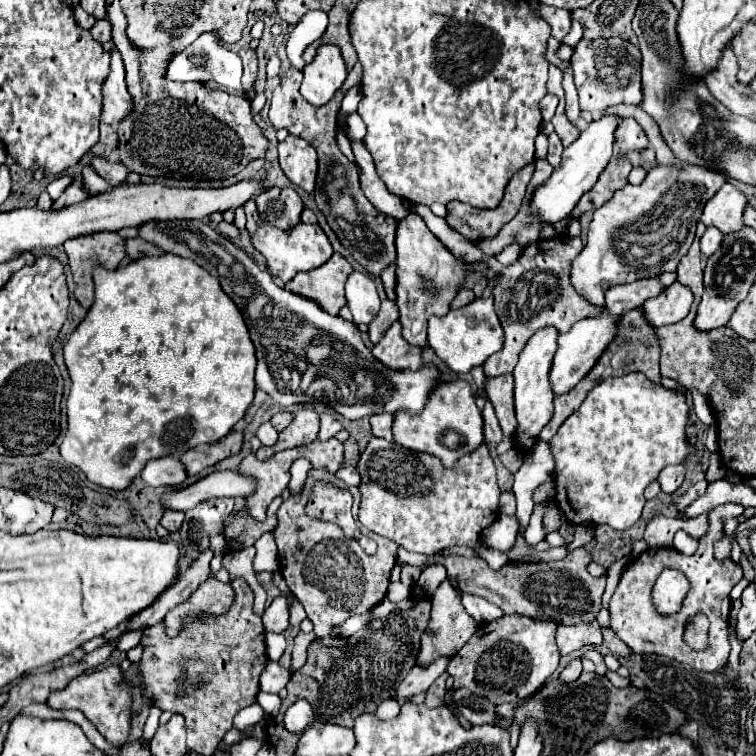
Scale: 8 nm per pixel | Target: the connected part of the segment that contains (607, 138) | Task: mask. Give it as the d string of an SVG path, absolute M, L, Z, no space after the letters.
M602 115L598 121L588 123L588 127L580 133L580 137L570 147L564 149L560 167L554 169L552 177L534 191L530 211L536 217L540 217L544 223L550 223L550 225L562 221L576 207L580 197L594 187L598 175L604 171L604 167L614 155L614 133L620 121L622 117L618 115Z

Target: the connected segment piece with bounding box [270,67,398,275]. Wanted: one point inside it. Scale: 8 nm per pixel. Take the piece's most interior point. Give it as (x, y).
(368, 235)

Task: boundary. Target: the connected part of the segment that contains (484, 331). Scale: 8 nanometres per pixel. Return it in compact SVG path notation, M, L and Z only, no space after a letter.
M490 283L484 289L484 295L472 301L470 305L460 307L460 309L450 309L444 317L432 315L428 319L428 345L456 373L470 373L472 367L482 365L492 353L502 349L504 333L494 311L492 289L494 285Z

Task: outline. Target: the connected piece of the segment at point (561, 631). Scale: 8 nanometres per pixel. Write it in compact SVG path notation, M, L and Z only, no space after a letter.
M598 621L594 623L578 623L578 625L560 625L556 635L558 647L562 655L568 655L584 645L600 645L602 643L602 629Z

